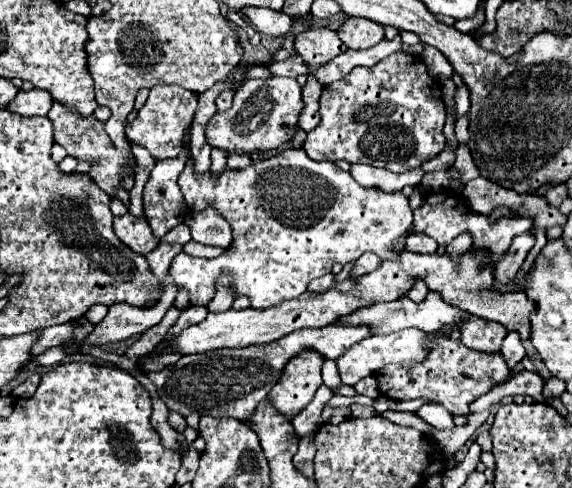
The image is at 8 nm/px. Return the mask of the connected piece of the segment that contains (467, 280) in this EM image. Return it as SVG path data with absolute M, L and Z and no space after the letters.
M401 252L401 262L383 262L381 268L377 268L371 274L361 276L361 282L339 282L331 292L325 294L313 294L305 292L303 296L295 300L287 300L283 304L277 304L275 308L265 308L265 310L255 310L255 308L245 308L245 310L225 310L219 314L209 314L203 322L193 324L185 328L181 334L175 334L169 342L161 340L155 352L147 354L159 356L163 352L177 352L177 354L197 354L197 352L207 352L207 350L217 350L217 348L245 348L251 344L269 344L273 340L279 340L281 336L287 336L289 332L301 330L301 328L323 328L327 324L333 324L339 316L345 316L347 312L353 312L363 306L371 306L375 302L383 300L395 300L403 294L409 292L413 278L423 278L429 286L429 290L437 290L443 294L443 300L449 304L459 304L459 308L467 310L473 316L493 320L503 324L507 330L517 330L521 340L527 340L531 336L531 322L529 316L537 310L537 304L527 298L525 292L511 292L511 294L501 294L493 288L493 276L487 276L487 272L479 272L475 268L475 260L471 260L471 252L463 256L463 264L455 270L451 264L449 256L421 256L413 252Z

